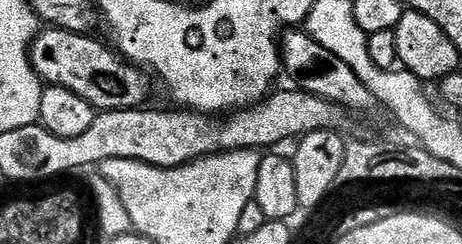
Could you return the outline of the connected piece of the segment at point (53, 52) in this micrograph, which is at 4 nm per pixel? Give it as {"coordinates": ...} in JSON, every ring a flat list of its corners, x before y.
{"coordinates":[[45,27,32,42,32,69,40,75,45,85,70,90,78,94,78,98,86,98,92,108,101,112,143,109,149,103,149,77,131,60,125,60,107,43,104,45,94,37,65,28]]}

